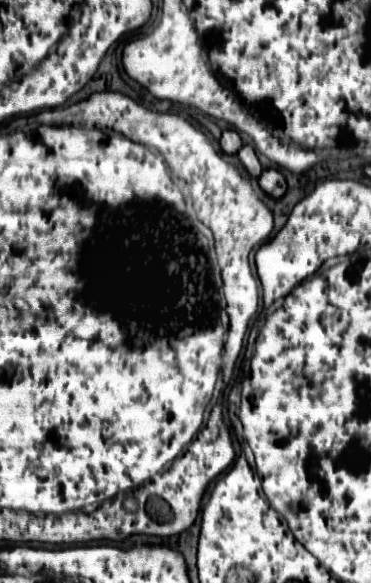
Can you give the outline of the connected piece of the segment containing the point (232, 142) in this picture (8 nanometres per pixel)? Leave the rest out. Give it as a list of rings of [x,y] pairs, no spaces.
[[[224,130],[222,132],[222,140],[220,140],[220,146],[226,154],[236,154],[242,146],[242,138],[236,130]]]

